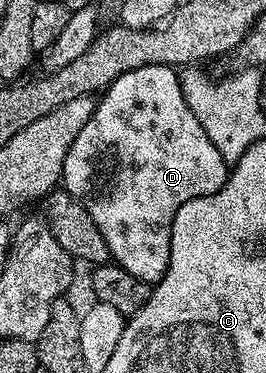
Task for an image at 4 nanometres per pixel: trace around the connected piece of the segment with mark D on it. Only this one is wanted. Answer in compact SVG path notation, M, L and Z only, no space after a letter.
M144 66L123 72L96 99L91 120L83 124L83 132L75 136L75 144L71 144L67 160L63 160L61 182L65 191L87 208L87 216L103 232L110 259L131 276L155 284L167 272L175 212L199 196L219 192L229 172L219 148L211 144L211 136L203 132L203 124L187 108L178 71L171 66Z

